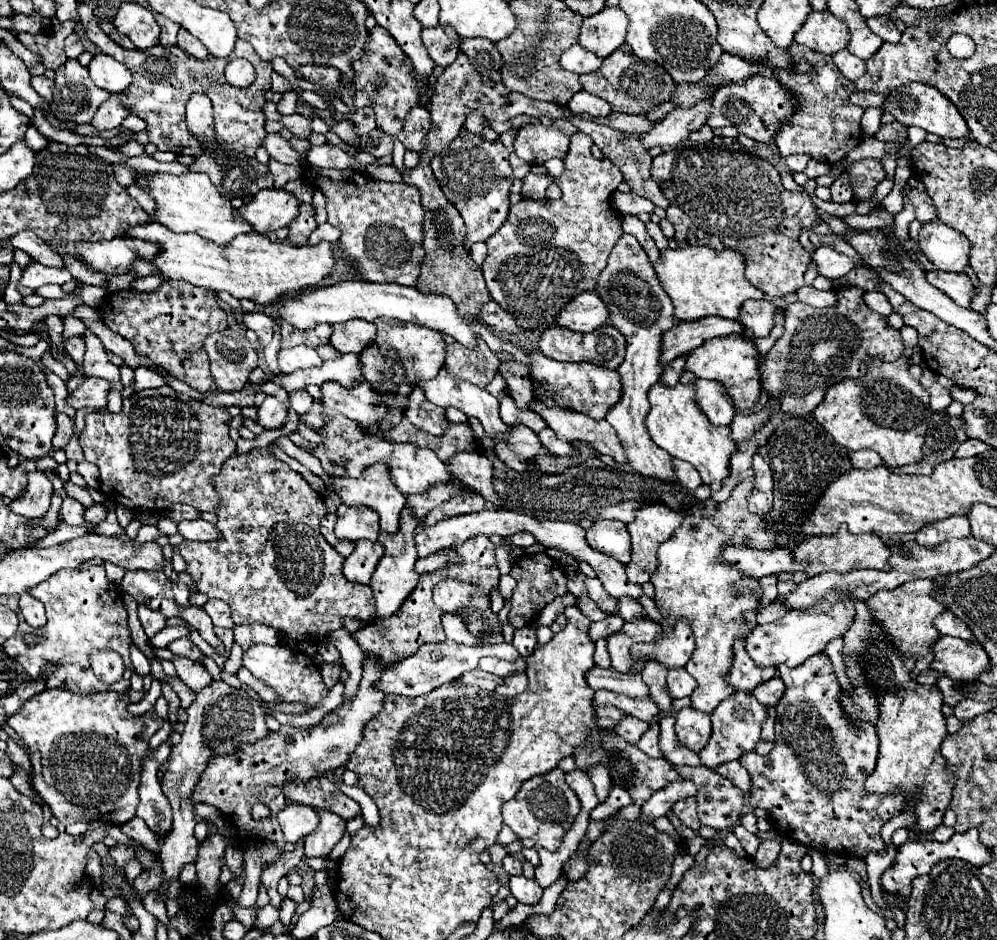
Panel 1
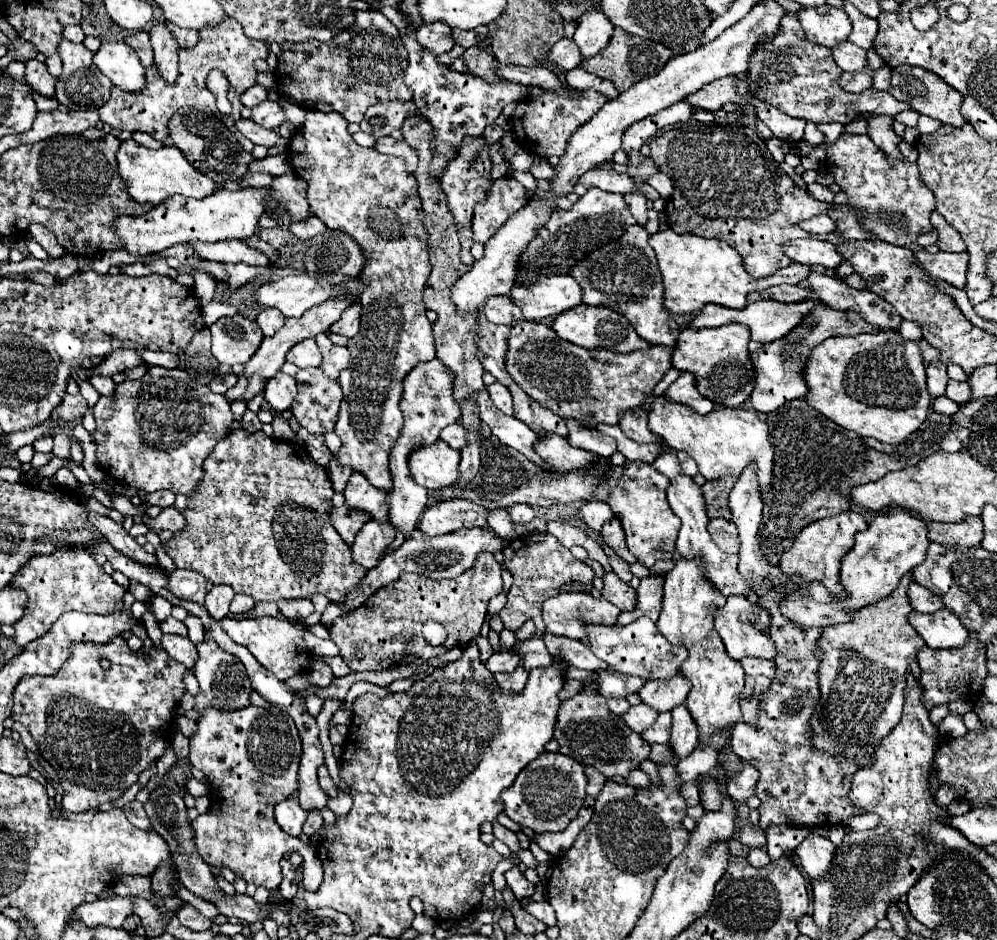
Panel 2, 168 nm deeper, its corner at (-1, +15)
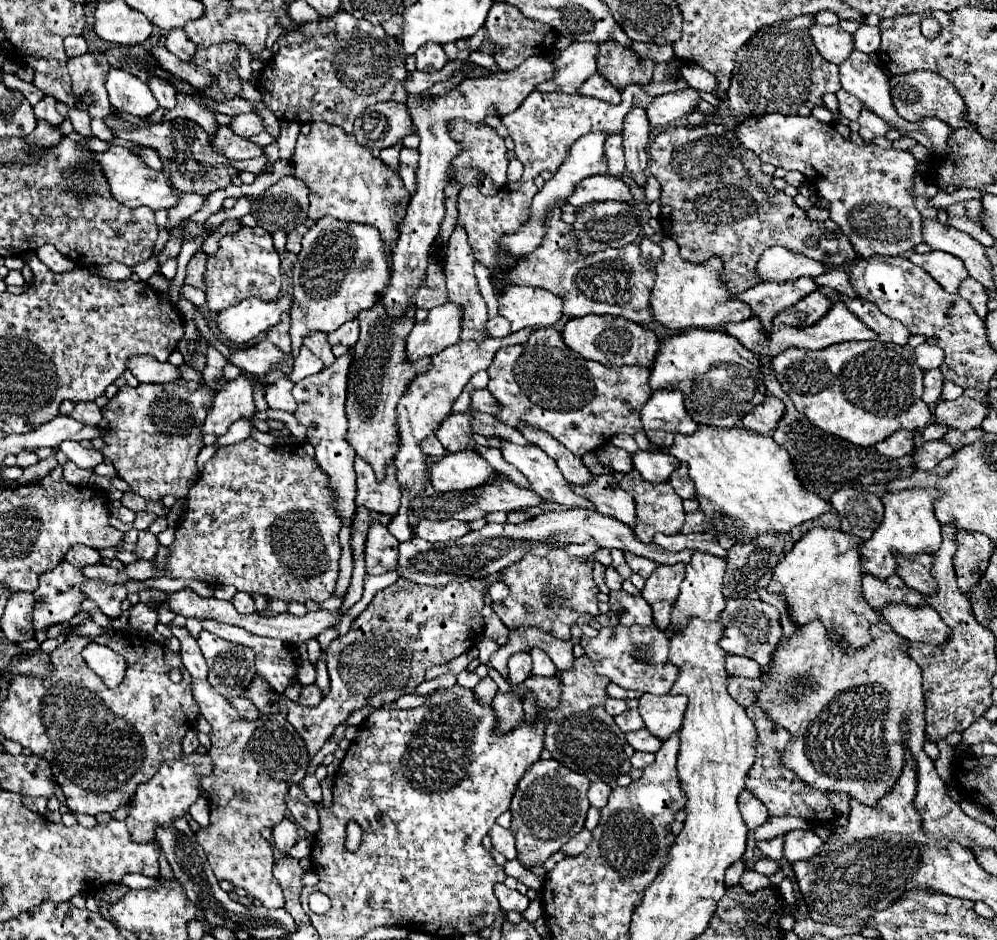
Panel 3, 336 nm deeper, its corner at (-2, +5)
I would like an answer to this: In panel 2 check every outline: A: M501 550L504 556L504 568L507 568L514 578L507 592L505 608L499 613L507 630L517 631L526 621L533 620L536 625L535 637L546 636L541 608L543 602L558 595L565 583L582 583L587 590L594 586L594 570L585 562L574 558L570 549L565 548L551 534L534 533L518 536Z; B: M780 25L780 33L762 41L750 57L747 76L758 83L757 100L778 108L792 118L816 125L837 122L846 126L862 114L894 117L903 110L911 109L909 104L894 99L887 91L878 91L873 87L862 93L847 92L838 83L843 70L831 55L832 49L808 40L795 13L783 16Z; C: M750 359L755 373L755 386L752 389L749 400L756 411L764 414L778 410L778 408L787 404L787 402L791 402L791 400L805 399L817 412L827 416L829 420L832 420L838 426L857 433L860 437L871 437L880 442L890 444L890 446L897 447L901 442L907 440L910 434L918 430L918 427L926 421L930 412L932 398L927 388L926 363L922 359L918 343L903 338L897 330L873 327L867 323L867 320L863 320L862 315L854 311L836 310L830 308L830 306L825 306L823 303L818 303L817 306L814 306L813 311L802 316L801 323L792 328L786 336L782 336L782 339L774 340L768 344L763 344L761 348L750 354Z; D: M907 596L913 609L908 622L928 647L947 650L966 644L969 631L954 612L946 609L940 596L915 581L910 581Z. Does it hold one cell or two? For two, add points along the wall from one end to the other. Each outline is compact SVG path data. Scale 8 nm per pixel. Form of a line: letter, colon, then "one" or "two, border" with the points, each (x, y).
A: one
B: one
C: two, border (885, 331), (836, 335), (818, 343), (809, 353), (802, 369), (807, 384), (805, 398)
D: two, border (945, 609), (933, 613), (913, 611)

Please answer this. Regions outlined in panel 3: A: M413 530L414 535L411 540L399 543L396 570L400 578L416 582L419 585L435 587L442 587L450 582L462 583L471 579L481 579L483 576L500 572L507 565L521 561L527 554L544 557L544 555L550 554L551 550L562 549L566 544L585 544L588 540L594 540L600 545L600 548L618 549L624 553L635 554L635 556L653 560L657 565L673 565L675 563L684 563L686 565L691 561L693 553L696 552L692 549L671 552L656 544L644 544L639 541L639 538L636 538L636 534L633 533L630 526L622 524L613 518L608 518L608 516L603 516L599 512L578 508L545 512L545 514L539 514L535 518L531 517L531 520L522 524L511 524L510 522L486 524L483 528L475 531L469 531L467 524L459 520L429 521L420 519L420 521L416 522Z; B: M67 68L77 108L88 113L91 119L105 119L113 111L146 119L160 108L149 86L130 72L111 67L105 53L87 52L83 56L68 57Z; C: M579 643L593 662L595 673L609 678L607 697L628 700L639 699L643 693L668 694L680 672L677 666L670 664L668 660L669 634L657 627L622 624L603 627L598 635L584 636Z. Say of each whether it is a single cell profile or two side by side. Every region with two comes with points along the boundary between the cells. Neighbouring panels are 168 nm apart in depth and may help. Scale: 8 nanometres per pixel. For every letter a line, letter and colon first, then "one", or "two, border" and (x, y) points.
A: two, border (469, 531), (462, 536), (438, 542), (431, 542), (414, 534)
B: two, border (111, 67), (107, 71), (104, 80), (108, 101), (113, 110)
C: two, border (610, 682), (613, 681), (627, 689), (638, 690), (642, 693)

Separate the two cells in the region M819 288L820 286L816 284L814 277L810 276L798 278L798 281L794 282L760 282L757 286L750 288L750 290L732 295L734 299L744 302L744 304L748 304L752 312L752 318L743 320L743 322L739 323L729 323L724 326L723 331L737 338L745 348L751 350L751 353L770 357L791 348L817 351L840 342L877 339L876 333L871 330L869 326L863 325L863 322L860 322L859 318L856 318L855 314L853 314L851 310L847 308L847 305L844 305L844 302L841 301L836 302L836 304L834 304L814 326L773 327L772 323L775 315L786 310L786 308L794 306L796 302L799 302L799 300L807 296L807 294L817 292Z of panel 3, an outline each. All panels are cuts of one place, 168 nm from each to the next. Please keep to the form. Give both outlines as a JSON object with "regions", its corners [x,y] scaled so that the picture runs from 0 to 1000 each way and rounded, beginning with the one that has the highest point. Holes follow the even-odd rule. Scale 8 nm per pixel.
{"regions":[[[[806,294],[796,300],[762,300],[752,309],[734,316],[750,323],[754,337],[761,338],[764,343],[764,351],[772,353],[777,335],[796,326],[809,313],[819,311],[821,306],[816,295]]],[[[844,320],[839,321],[839,323],[837,323],[836,327],[832,328],[832,330],[826,334],[825,338],[822,339],[821,343],[818,343],[816,347],[774,348],[772,353],[766,353],[766,351],[764,351],[764,343],[761,341],[761,338],[754,337],[745,340],[745,343],[731,344],[726,347],[725,352],[739,360],[747,370],[753,372],[753,376],[758,378],[769,378],[772,380],[793,370],[819,373],[843,364],[880,361],[879,354],[874,351],[872,347],[866,346],[866,343],[863,343],[862,338],[859,338],[858,334],[856,334],[854,330],[850,328],[850,324],[847,324],[847,321]]]]}

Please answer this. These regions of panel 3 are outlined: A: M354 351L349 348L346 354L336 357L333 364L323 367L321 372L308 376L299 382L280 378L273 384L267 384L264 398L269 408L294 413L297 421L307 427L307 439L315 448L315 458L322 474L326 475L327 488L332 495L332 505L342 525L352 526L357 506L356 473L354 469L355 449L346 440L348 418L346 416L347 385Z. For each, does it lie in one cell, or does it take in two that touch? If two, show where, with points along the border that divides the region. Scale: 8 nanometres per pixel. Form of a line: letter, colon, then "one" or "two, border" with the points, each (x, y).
A: two, border (294, 383), (291, 388), (291, 395), (297, 405), (294, 413)

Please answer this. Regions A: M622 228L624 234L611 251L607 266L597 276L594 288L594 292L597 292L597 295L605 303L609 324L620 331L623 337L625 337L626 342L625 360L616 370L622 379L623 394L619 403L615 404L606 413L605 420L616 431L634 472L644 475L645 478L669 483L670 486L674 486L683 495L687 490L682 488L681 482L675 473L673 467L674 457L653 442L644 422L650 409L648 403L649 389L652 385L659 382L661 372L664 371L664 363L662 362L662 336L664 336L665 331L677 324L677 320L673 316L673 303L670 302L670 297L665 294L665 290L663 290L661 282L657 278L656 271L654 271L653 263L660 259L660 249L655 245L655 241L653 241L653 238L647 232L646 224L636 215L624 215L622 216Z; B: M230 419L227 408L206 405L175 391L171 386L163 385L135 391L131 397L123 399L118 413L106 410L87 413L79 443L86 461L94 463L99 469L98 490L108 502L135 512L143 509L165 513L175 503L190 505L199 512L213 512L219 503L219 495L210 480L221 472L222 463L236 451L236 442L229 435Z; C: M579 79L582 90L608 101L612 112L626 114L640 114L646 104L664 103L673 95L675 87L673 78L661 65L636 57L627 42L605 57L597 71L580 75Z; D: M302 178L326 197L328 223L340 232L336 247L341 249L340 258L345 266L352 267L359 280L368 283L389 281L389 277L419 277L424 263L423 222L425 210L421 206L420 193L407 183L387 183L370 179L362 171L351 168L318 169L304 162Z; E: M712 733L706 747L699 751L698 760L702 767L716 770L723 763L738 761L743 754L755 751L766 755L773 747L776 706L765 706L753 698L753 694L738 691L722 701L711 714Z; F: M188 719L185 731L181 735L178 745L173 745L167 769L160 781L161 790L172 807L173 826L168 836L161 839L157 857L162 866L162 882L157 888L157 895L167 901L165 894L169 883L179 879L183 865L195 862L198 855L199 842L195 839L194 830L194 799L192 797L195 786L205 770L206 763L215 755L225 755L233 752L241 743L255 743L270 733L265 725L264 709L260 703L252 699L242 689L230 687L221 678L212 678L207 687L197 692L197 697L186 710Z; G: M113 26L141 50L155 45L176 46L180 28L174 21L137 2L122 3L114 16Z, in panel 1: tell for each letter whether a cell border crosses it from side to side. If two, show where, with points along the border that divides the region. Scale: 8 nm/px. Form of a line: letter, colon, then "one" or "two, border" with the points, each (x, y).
A: two, border (624, 234), (630, 234), (639, 243), (652, 264)
B: one
C: one
D: one
E: two, border (766, 706), (765, 717), (760, 726), (759, 738), (754, 746), (754, 750)
F: one
G: two, border (155, 13), (153, 16), (159, 27), (158, 44)

